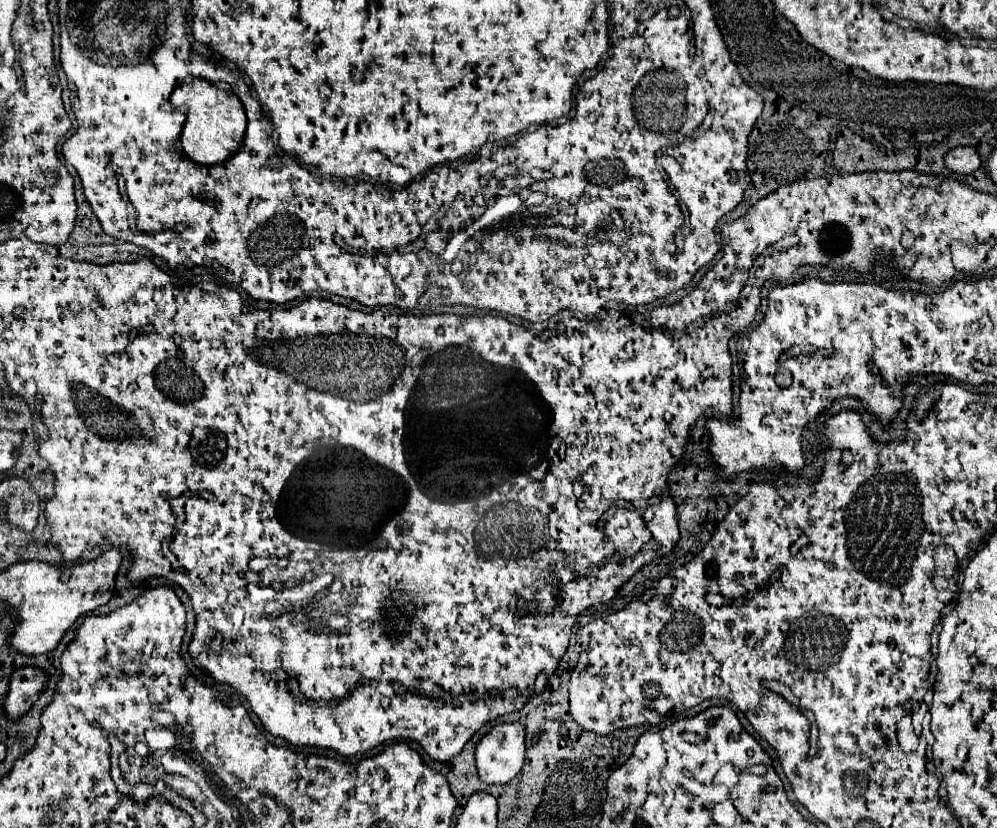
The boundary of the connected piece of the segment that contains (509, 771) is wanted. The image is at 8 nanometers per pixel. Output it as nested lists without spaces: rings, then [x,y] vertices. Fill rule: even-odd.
[[[521,723],[495,725],[477,745],[477,773],[487,785],[509,783],[525,763],[525,729]]]

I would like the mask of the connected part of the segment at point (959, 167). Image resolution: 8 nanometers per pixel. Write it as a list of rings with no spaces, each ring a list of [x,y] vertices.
[[[955,147],[949,153],[945,153],[943,163],[949,171],[957,173],[957,175],[967,175],[973,173],[975,169],[981,167],[981,159],[975,153],[975,149],[967,149],[967,147]]]

